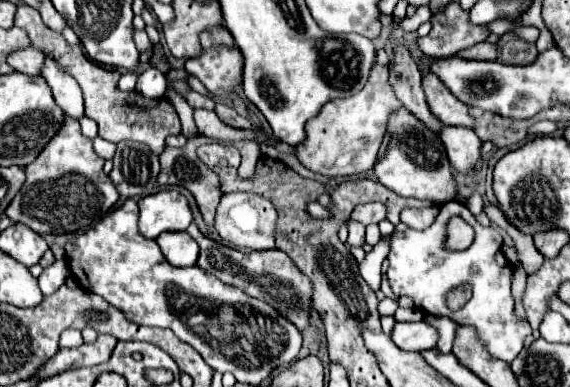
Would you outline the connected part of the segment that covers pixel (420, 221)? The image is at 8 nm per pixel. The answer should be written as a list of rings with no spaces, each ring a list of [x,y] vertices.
[[[437,204],[433,208],[405,208],[401,212],[401,222],[413,230],[423,230],[429,224],[433,224],[437,212],[439,212]]]

